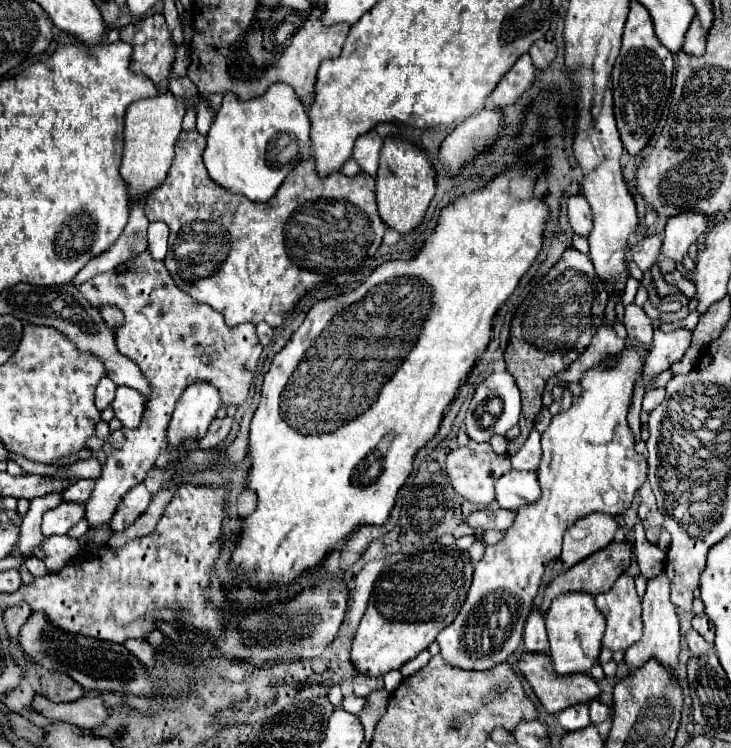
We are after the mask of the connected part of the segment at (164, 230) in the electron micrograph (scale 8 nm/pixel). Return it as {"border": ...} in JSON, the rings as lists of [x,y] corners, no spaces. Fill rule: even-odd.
{"border":[[[155,221],[155,223],[149,225],[149,231],[147,231],[149,247],[147,247],[147,251],[153,255],[153,259],[159,259],[159,261],[165,259],[165,255],[167,255],[167,235],[169,235],[169,227],[163,221]]]}

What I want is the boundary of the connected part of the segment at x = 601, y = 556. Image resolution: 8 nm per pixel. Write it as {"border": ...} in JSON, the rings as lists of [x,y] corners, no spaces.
{"border":[[[613,541],[609,547],[589,555],[587,559],[583,559],[581,563],[577,563],[575,567],[567,569],[565,573],[557,575],[551,585],[545,589],[545,595],[543,595],[543,603],[541,603],[541,613],[547,611],[547,607],[551,605],[551,601],[561,595],[561,593],[569,593],[569,591],[585,591],[585,593],[591,593],[591,595],[597,595],[597,593],[605,593],[613,587],[613,583],[619,579],[619,575],[623,575],[627,571],[627,567],[631,565],[631,555],[633,555],[633,545],[629,541]]]}

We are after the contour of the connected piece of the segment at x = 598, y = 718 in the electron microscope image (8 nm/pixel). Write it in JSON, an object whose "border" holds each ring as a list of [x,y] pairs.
{"border":[[[599,699],[591,701],[589,709],[591,709],[591,721],[593,723],[601,723],[601,721],[607,721],[611,717],[611,707],[605,705],[605,703],[601,703]]]}

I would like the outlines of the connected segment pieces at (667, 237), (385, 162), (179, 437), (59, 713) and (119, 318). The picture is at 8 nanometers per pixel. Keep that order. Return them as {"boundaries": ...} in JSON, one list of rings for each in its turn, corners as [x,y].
{"boundaries":[[[[681,213],[667,221],[661,253],[677,263],[685,259],[689,247],[707,233],[707,217],[701,213]]],[[[385,137],[377,171],[377,207],[381,219],[385,219],[385,223],[397,229],[399,233],[409,233],[421,223],[433,195],[435,195],[435,169],[425,151],[413,141]]],[[[191,383],[175,405],[167,429],[167,441],[179,445],[185,439],[203,437],[219,407],[221,393],[217,393],[217,387],[211,383]]],[[[35,695],[33,709],[51,721],[63,721],[81,729],[99,729],[107,723],[111,709],[101,697],[81,697],[73,703],[53,703],[43,695]]],[[[103,307],[103,309],[101,309],[101,315],[103,315],[103,319],[109,323],[109,327],[113,327],[113,329],[123,323],[123,315],[121,315],[115,307]]]]}

